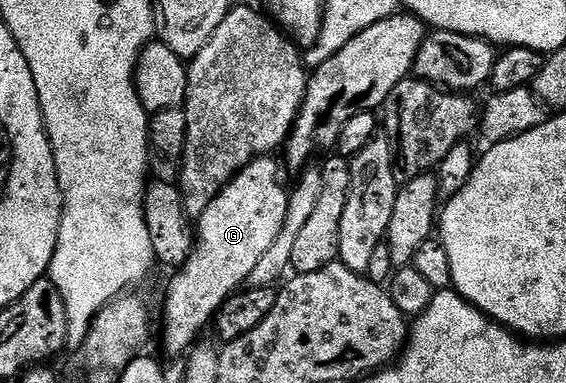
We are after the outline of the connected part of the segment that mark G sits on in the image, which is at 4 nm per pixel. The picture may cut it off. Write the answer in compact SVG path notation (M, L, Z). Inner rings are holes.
M270 154L259 156L248 162L233 178L208 202L208 210L196 220L196 235L190 257L177 269L178 272L170 280L166 288L166 305L162 308L162 344L166 347L167 357L178 358L189 353L195 344L199 343L202 331L207 331L208 325L218 312L218 307L234 295L249 281L252 270L256 268L260 258L276 240L284 226L284 218L288 216L290 188L282 177L284 168L274 161Z

